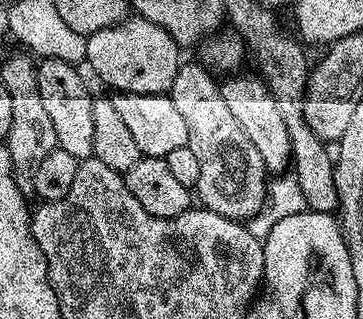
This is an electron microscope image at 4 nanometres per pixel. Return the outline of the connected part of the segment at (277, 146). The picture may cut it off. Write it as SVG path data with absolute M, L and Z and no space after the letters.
M228 75L224 79L227 81L222 81L219 84L221 98L225 98L225 106L229 106L233 118L237 118L241 130L245 130L245 134L252 140L253 146L257 146L257 150L261 150L261 162L265 162L268 173L284 171L286 169L284 168L285 164L290 165L292 158L291 139L289 138L289 130L285 126L281 106L273 98L271 91L268 90L267 83L258 75L243 75Z

